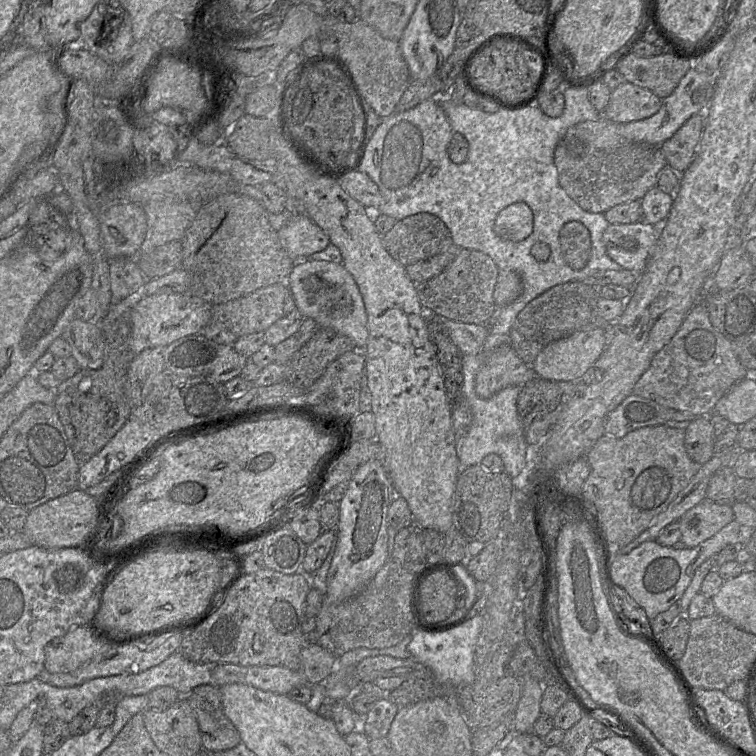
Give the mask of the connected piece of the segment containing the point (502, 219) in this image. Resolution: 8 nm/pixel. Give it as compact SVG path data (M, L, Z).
M524 202L513 203L496 217L495 233L503 239L518 242L533 232L533 212Z

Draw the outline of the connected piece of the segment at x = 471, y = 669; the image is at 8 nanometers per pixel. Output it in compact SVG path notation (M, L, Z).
M482 614L466 618L445 631L416 630L408 644L411 658L427 666L439 682L445 685L466 686L475 681L475 648L484 625Z

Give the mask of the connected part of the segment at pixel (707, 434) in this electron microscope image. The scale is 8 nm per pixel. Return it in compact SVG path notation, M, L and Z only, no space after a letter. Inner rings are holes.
M709 416L697 417L685 429L685 449L698 465L708 462L715 454L714 430Z

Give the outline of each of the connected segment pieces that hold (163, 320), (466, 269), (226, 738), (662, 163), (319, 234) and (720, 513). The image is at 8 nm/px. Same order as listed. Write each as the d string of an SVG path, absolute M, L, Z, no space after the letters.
M188 293L142 296L130 311L130 350L138 354L147 348L164 346L200 332L211 322L213 304Z
M460 249L442 273L416 284L417 296L428 313L465 324L487 325L497 309L493 295L499 272L500 269L488 254L479 250Z
M198 686L191 692L191 697L204 735L205 751L223 752L242 743L237 728L225 713L219 686Z
M602 117L570 127L554 153L560 186L583 210L605 213L613 206L641 200L657 185L659 172L667 165L660 147L627 140L618 133L618 123Z
M294 213L278 230L278 236L283 248L294 262L306 260L330 244L325 232L305 213Z
M705 499L678 520L681 541L687 548L696 547L733 520L731 503L716 503Z

